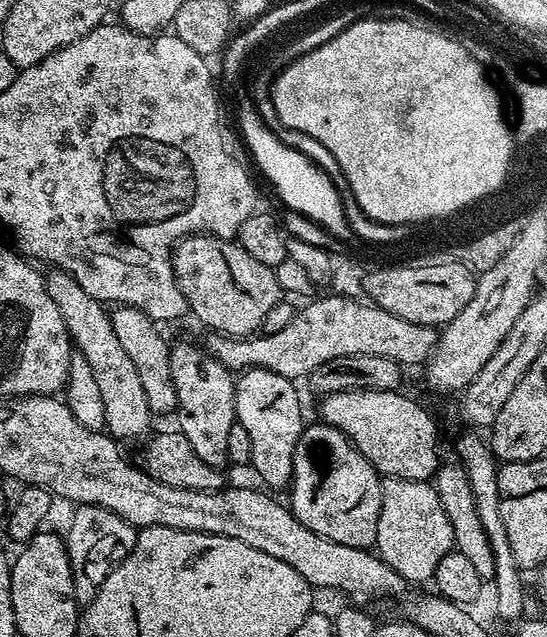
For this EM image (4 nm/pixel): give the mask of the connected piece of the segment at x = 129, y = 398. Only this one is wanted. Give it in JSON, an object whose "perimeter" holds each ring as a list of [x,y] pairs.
{"perimeter":[[[49,270],[49,272],[44,273],[44,277],[47,292],[51,294],[55,304],[59,306],[59,312],[63,314],[63,322],[67,326],[69,339],[72,340],[74,349],[81,352],[83,358],[87,358],[87,366],[91,366],[91,370],[95,374],[95,383],[99,386],[99,398],[103,398],[105,428],[109,435],[118,442],[137,440],[140,436],[142,438],[148,437],[151,432],[149,423],[155,420],[155,416],[147,406],[147,394],[143,391],[139,374],[135,370],[135,362],[131,362],[131,357],[124,352],[119,338],[115,338],[115,326],[110,309],[102,301],[91,298],[91,294],[87,294],[87,290],[83,290],[83,286],[79,286],[79,282],[75,282],[75,278],[70,272]]]}

